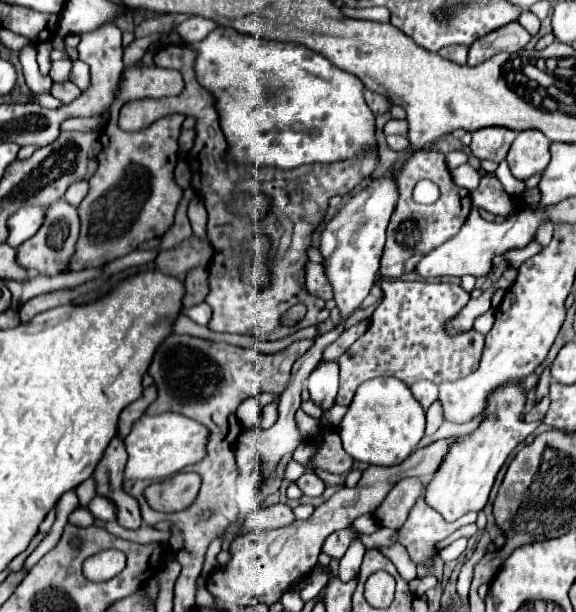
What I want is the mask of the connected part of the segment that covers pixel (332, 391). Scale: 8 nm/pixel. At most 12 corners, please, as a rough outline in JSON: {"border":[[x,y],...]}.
{"border":[[318,364],[308,378],[310,400],[322,412],[336,404],[338,364]]}

